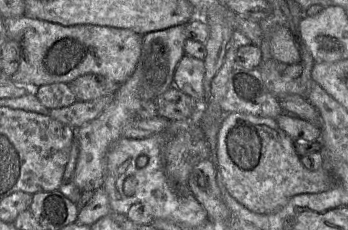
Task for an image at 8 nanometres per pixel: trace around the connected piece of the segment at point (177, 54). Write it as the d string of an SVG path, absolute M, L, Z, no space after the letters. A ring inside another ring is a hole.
M182 24L143 35L141 55L133 74L119 85L112 102L97 118L75 129L75 137L79 143L79 155L73 181L80 191L95 192L103 186L107 172L108 152L111 146L122 137L123 127L138 118L137 112L144 103L156 100L174 85L176 67L185 55L186 29L186 24Z

